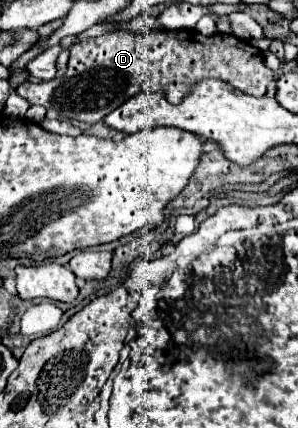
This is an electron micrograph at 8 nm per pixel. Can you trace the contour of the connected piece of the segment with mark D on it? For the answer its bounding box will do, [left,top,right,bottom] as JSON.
[17,29,273,125]

